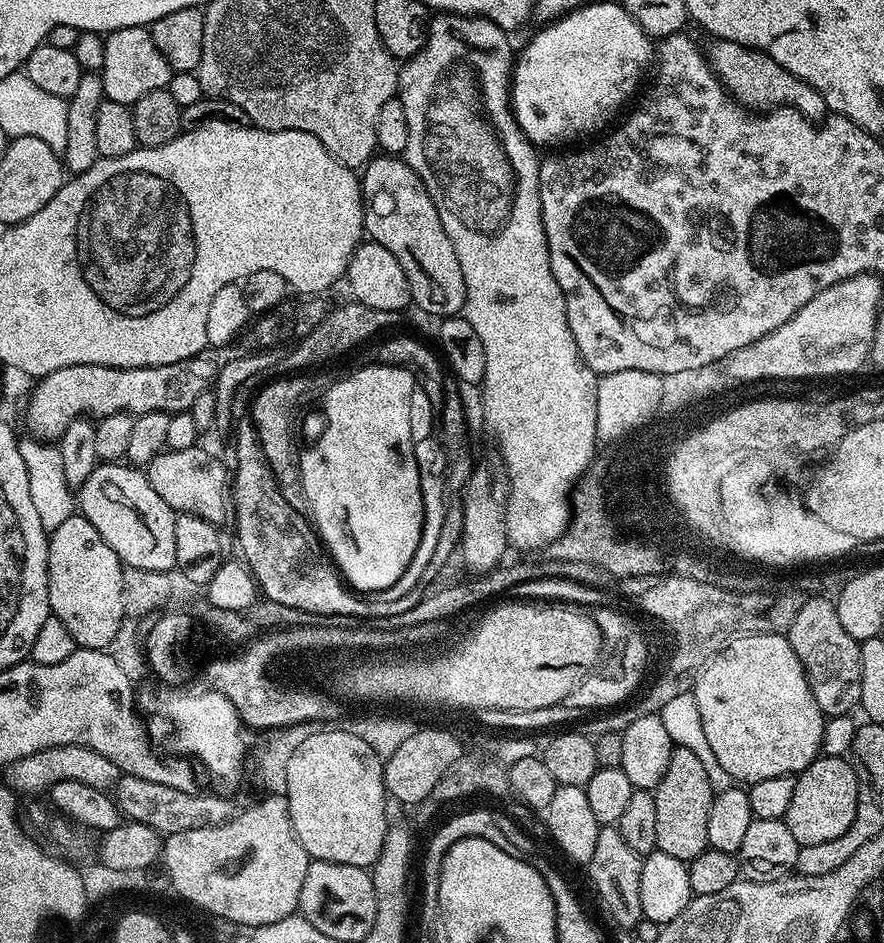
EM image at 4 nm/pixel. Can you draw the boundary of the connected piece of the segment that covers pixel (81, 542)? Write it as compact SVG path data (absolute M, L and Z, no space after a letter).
M73 514L70 518L66 518L66 522L62 522L62 526L58 526L58 530L51 532L48 538L48 607L51 615L58 618L58 622L62 622L62 626L66 626L66 630L70 630L70 638L74 638L77 648L98 648L108 650L111 646L114 636L119 630L119 626L126 619L124 607L122 606L122 574L125 565L120 563L118 554L114 554L114 550L110 550L110 546L106 546L106 542L102 542L102 534L98 534L98 530L94 530L94 526L89 520L82 515Z

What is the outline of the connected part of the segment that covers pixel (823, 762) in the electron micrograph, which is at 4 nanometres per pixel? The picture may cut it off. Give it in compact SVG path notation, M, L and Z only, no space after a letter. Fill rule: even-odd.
M817 756L806 770L796 776L796 785L794 786L794 795L790 801L790 807L787 808L784 815L784 824L794 834L794 838L800 844L801 848L806 846L822 846L850 830L854 822L854 814L858 810L858 774L854 774L854 766L851 759L843 756Z

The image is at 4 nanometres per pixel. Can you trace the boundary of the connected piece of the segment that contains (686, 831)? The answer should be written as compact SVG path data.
M673 747L670 766L666 766L662 782L658 782L654 789L658 833L656 847L662 854L671 854L674 858L687 862L698 858L698 854L709 848L706 822L710 819L713 795L706 766L702 766L702 762L698 762L690 750Z

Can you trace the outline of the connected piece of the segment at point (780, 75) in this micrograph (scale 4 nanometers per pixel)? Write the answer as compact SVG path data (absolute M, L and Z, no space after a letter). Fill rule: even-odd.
M713 39L711 43L712 45L706 48L708 62L724 89L728 91L728 95L737 104L748 110L771 110L787 106L797 108L813 122L824 119L826 109L822 94L818 94L818 90L778 66L774 58L770 58L765 52L759 52L757 48L747 48L745 44L738 42Z

